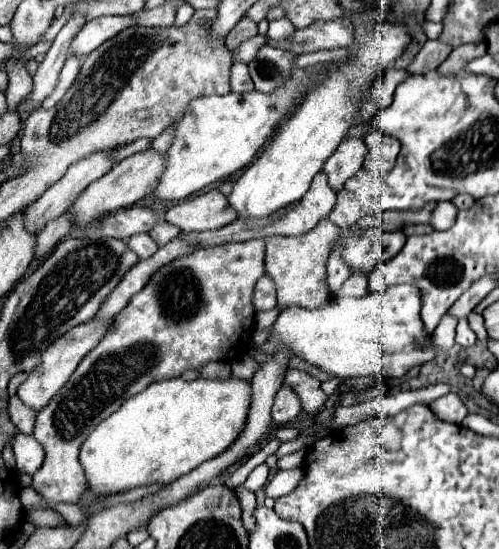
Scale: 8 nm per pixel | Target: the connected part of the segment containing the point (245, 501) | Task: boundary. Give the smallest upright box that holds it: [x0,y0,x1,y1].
[235,487,257,533]

